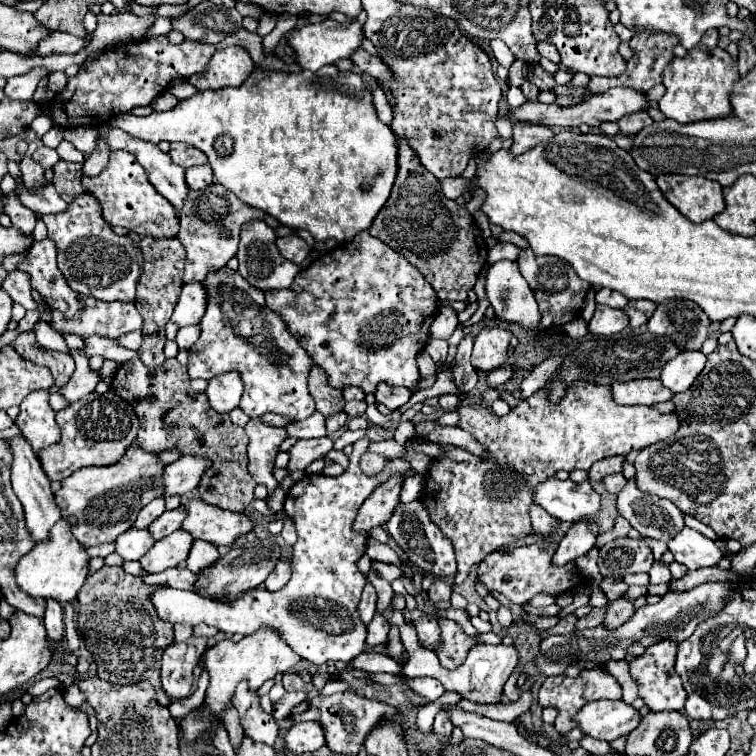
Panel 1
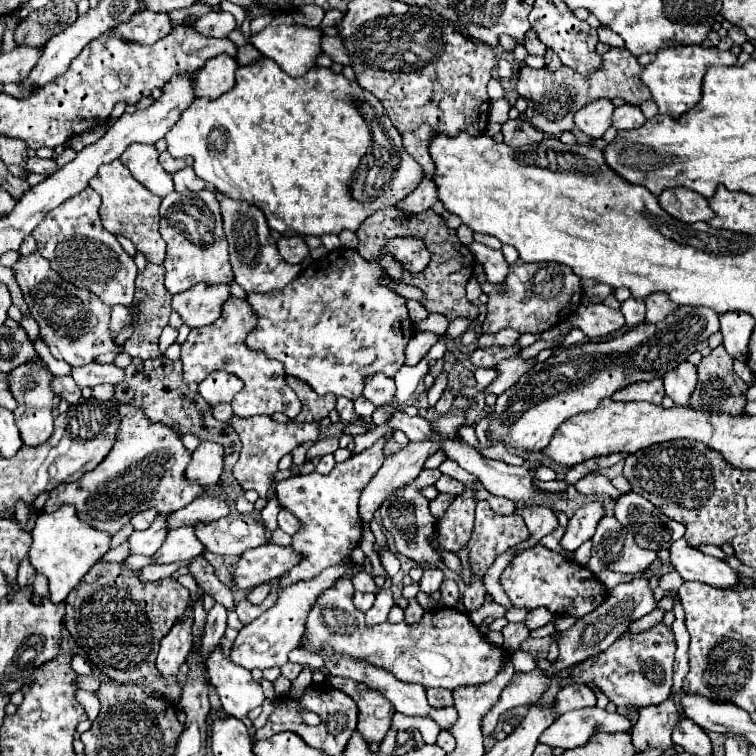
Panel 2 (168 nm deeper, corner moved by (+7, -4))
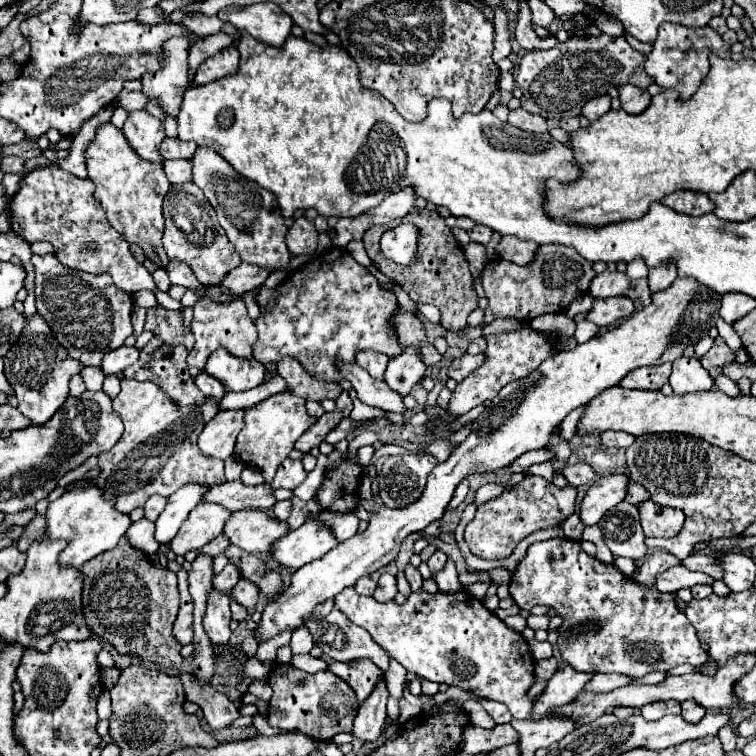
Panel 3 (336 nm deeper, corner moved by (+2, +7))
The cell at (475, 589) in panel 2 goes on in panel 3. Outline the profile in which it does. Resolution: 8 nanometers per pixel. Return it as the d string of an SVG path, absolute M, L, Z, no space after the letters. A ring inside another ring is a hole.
M525 474L523 486L513 486L505 490L501 496L481 504L477 508L475 518L465 528L465 542L469 550L485 560L503 559L509 556L525 536L561 524L567 516L575 512L575 498L577 488L565 486L557 488L555 484L547 482L541 476Z

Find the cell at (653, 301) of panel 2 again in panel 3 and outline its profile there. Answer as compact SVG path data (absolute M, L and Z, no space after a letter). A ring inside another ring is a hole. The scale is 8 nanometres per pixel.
M661 264L661 268L649 270L649 276L647 276L651 292L659 292L663 288L669 288L675 278L677 278L677 268L673 268L673 264Z

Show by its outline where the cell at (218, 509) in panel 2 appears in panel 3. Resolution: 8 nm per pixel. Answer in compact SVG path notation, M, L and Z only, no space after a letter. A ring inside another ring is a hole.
M241 480L211 486L209 492L205 494L203 502L205 500L221 504L221 506L229 508L231 512L237 512L237 510L269 510L277 502L269 484L247 486Z

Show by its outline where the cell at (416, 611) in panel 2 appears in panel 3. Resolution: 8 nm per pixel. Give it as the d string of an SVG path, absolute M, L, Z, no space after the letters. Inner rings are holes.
M411 564L405 566L405 578L407 578L407 582L409 582L409 586L411 586L413 592L419 592L419 590L421 590L421 582L423 582L423 578L421 578L419 570L413 568Z

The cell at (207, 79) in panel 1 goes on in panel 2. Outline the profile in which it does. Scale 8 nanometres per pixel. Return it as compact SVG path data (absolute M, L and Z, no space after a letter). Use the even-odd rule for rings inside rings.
M216 55L194 73L194 97L218 99L234 87L234 73L238 63L230 55Z

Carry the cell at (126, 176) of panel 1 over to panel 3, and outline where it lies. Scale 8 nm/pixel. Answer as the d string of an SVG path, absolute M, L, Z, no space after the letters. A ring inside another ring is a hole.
M111 122L99 124L95 130L95 138L85 148L85 164L89 172L89 180L95 184L95 198L105 210L109 224L125 234L129 244L137 244L143 248L145 256L157 266L165 268L169 258L165 256L161 238L163 238L163 212L161 204L171 186L167 180L163 166L141 160L137 152L129 146L123 132L115 128Z

